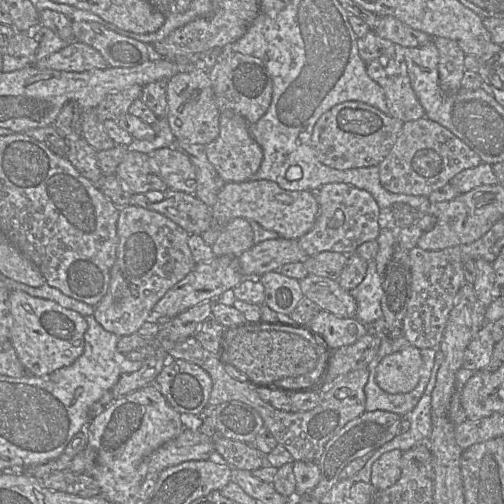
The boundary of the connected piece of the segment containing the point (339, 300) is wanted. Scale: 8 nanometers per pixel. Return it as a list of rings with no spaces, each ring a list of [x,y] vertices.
[[[309,274],[299,282],[304,297],[317,304],[321,310],[328,311],[340,318],[356,318],[357,303],[350,292],[341,288],[338,280]]]

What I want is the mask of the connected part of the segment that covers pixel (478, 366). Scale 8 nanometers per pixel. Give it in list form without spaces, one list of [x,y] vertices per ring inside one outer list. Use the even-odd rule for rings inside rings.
[[[485,323],[469,343],[463,361],[463,368],[480,371],[491,361],[496,342],[492,337],[492,324]]]

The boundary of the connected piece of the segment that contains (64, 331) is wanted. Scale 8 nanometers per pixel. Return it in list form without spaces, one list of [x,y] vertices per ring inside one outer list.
[[[23,291],[9,294],[12,327],[10,337],[18,359],[27,373],[43,377],[71,365],[84,350],[84,333],[88,324],[84,316],[64,308],[55,301],[33,297]]]

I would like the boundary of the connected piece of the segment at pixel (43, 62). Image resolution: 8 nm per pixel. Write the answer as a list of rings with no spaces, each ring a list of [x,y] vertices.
[[[78,41],[66,44],[61,50],[36,61],[34,65],[38,68],[78,73],[108,67],[96,49]]]

